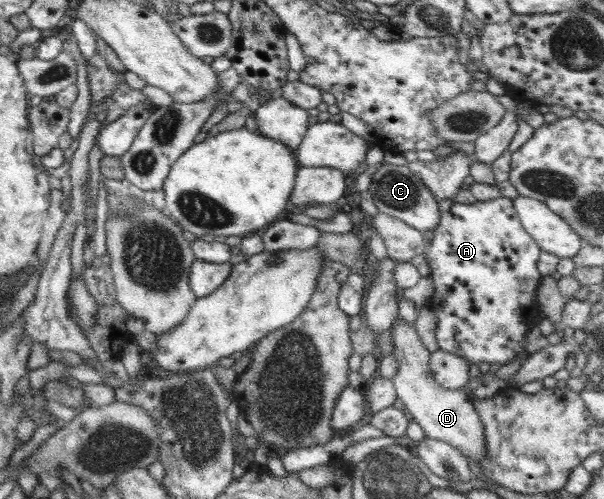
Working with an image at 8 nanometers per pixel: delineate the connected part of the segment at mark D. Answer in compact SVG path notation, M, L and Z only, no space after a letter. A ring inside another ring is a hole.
M396 314L392 322L393 357L396 359L398 370L391 380L400 400L413 421L420 424L424 434L432 439L439 439L454 446L464 455L470 456L478 465L482 464L486 455L482 423L478 413L464 392L448 390L441 387L436 381L433 372L429 369L431 353L426 349L416 332L415 324L402 320Z

